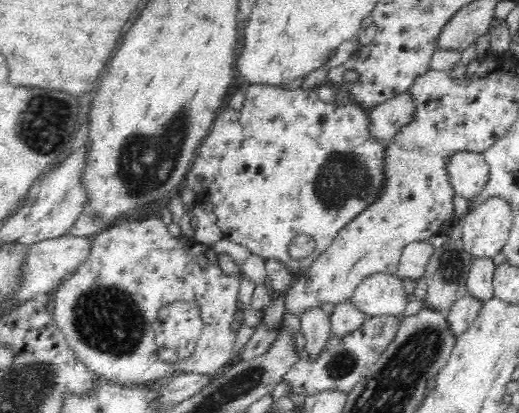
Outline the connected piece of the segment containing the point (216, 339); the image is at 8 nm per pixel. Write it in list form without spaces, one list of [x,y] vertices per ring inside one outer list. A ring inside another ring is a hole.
[[[156,210],[149,213],[142,219],[119,221],[114,224],[107,225],[105,229],[95,234],[95,241],[92,243],[92,251],[88,255],[86,262],[74,273],[62,280],[62,283],[57,287],[56,293],[54,293],[54,320],[58,329],[62,332],[64,339],[68,342],[70,349],[79,357],[90,370],[95,371],[102,380],[112,381],[122,387],[133,387],[134,385],[146,385],[151,386],[156,384],[159,380],[164,378],[171,378],[183,374],[186,372],[194,372],[204,376],[218,375],[221,371],[226,369],[232,364],[232,349],[234,349],[234,341],[236,341],[236,335],[232,330],[232,322],[236,313],[241,310],[241,303],[238,300],[239,289],[235,284],[234,277],[225,277],[222,273],[219,264],[219,254],[212,250],[212,246],[209,244],[203,244],[200,242],[186,242],[180,237],[172,237],[168,226],[162,220],[162,215]],[[176,300],[188,300],[198,303],[200,309],[200,317],[202,317],[202,333],[198,339],[198,343],[194,348],[194,351],[183,360],[179,362],[166,362],[160,358],[160,354],[157,351],[157,345],[155,344],[155,333],[153,332],[152,322],[155,320],[156,312],[159,307]]]

